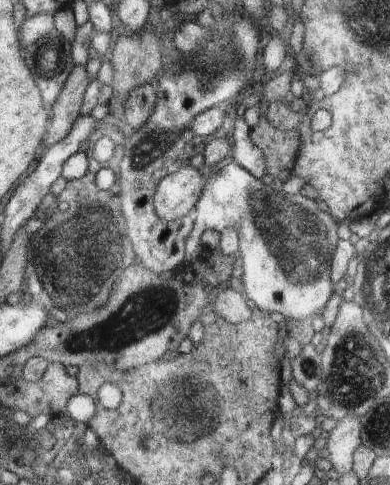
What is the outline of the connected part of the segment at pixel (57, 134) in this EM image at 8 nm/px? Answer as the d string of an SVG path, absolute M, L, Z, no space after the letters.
M75 66L51 107L51 121L47 125L47 137L40 151L40 159L55 143L71 132L80 117L82 98L88 83L89 78L85 67Z

